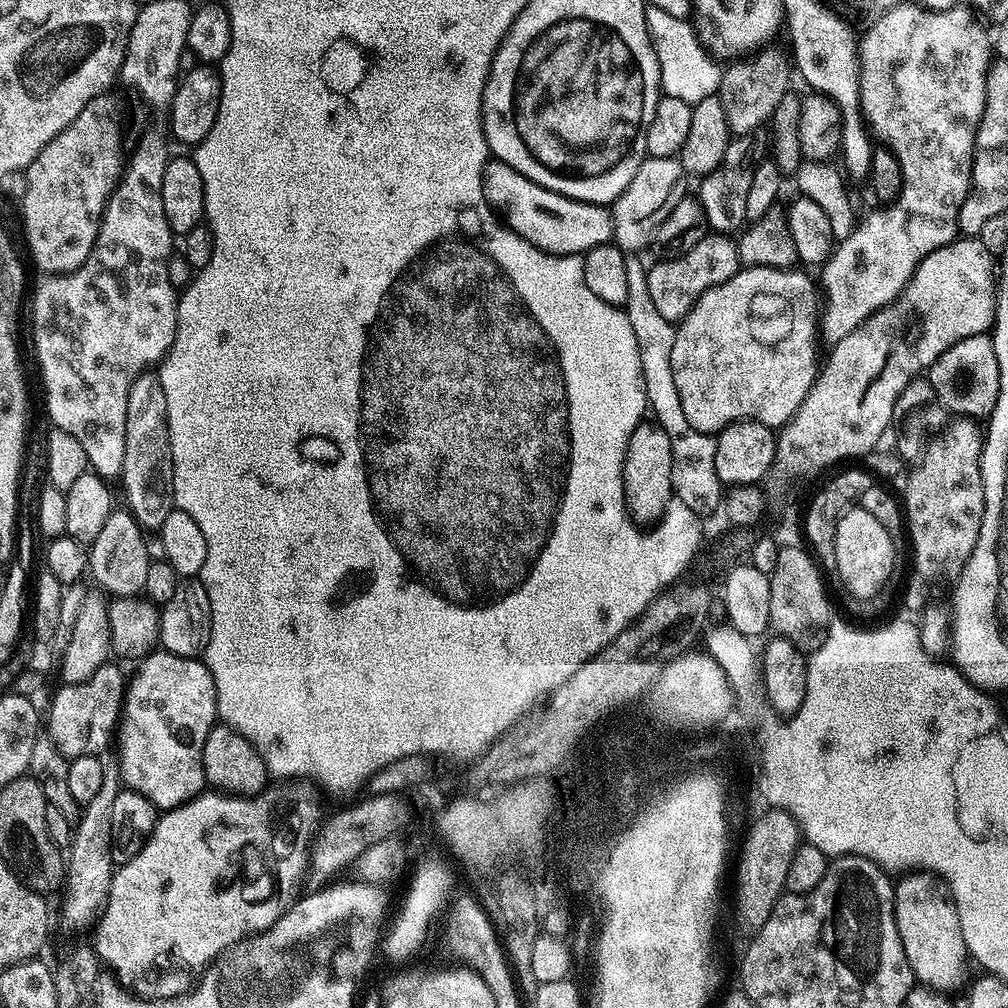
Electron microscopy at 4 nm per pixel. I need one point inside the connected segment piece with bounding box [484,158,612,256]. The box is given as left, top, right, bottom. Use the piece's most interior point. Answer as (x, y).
(555, 223)

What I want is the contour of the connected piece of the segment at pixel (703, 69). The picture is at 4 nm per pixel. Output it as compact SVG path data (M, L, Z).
M649 7L646 22L652 33L652 45L657 52L660 67L660 86L663 95L682 98L682 102L693 105L702 98L717 95L720 91L721 65L716 65L713 53L705 47L705 41L688 20L674 18L666 10Z

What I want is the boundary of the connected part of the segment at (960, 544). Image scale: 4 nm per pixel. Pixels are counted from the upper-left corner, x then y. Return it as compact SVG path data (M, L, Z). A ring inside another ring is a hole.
M960 418L955 422L956 425L943 429L944 438L940 444L931 445L922 466L909 478L902 495L910 552L912 548L912 556L916 559L915 575L929 585L951 585L959 580L978 542L984 517L984 487L980 473L982 432L976 429L975 419Z

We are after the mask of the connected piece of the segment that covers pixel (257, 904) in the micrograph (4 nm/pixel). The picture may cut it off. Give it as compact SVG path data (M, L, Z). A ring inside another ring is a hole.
M284 778L269 783L255 796L205 790L177 808L167 809L140 852L113 871L108 896L95 921L95 952L112 967L111 975L120 987L141 1000L183 996L194 987L192 972L203 973L225 952L272 928L296 903L300 879L309 875L310 849L322 820L320 795L321 789L307 779ZM218 876L222 882L232 882L224 920L218 920Z

